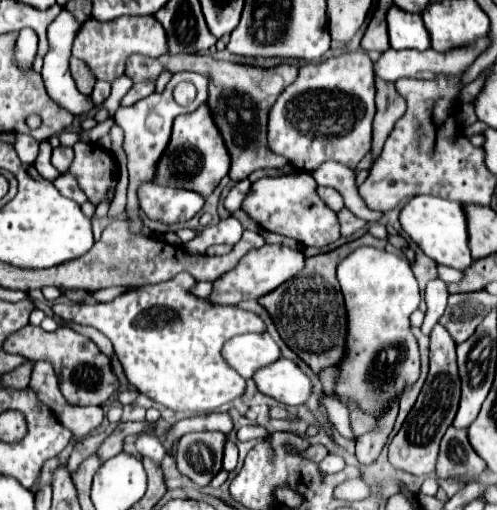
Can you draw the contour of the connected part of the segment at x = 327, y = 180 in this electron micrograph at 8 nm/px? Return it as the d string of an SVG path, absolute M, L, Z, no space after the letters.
M324 162L320 164L316 170L312 170L312 176L316 178L316 182L320 186L332 186L338 192L342 192L346 206L350 206L352 212L356 212L356 216L364 218L366 222L378 222L382 218L380 212L368 210L368 206L364 206L364 200L358 194L358 188L354 184L354 170L340 164L340 162Z

